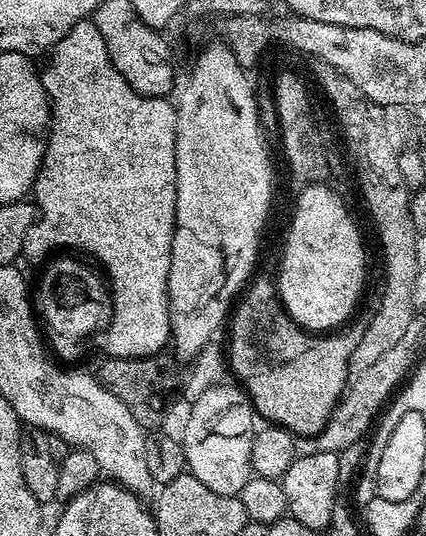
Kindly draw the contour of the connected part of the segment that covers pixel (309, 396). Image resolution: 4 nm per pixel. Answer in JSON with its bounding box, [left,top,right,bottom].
[228,274,370,438]

